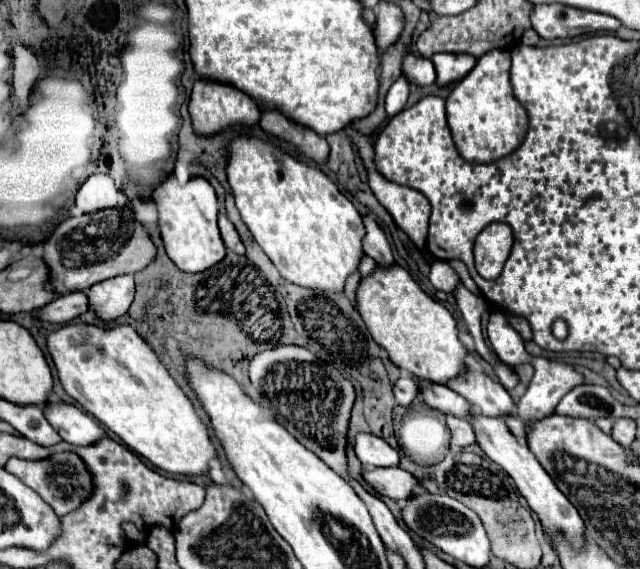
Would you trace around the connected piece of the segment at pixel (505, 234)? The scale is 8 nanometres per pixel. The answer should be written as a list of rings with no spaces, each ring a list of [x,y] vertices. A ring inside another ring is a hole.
[[[493,223],[485,227],[475,241],[475,253],[479,253],[479,245],[513,245],[511,227],[505,223]]]

